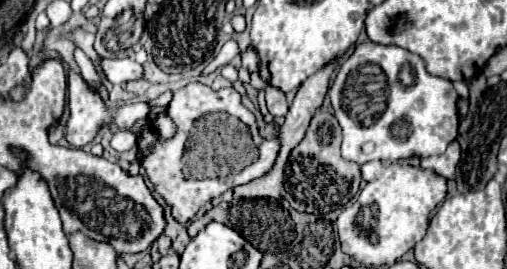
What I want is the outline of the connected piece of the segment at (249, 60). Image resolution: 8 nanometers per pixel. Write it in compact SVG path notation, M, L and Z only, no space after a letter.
M248 49L248 51L242 53L242 67L248 69L250 73L258 71L258 55L256 55L254 49Z

